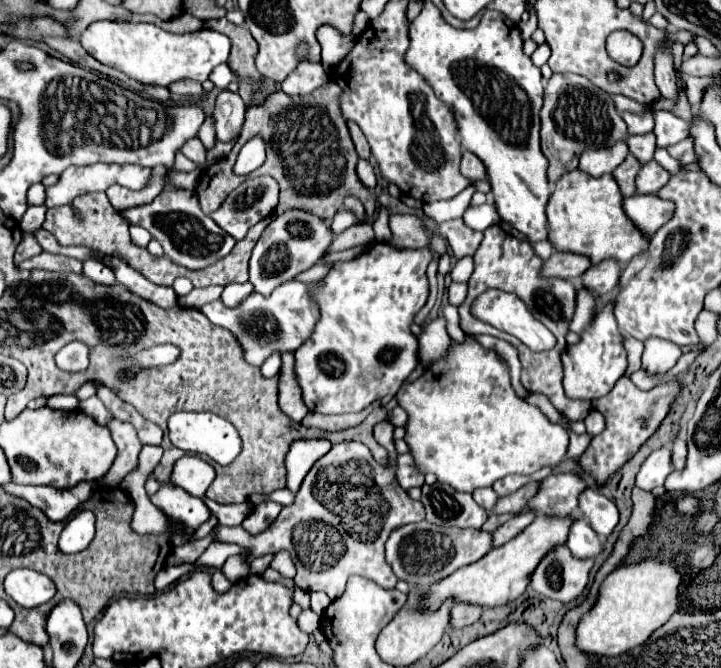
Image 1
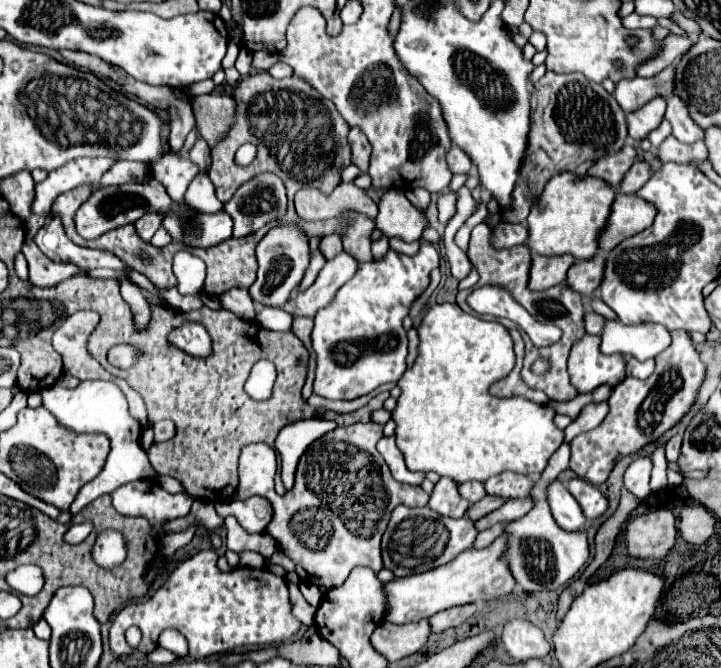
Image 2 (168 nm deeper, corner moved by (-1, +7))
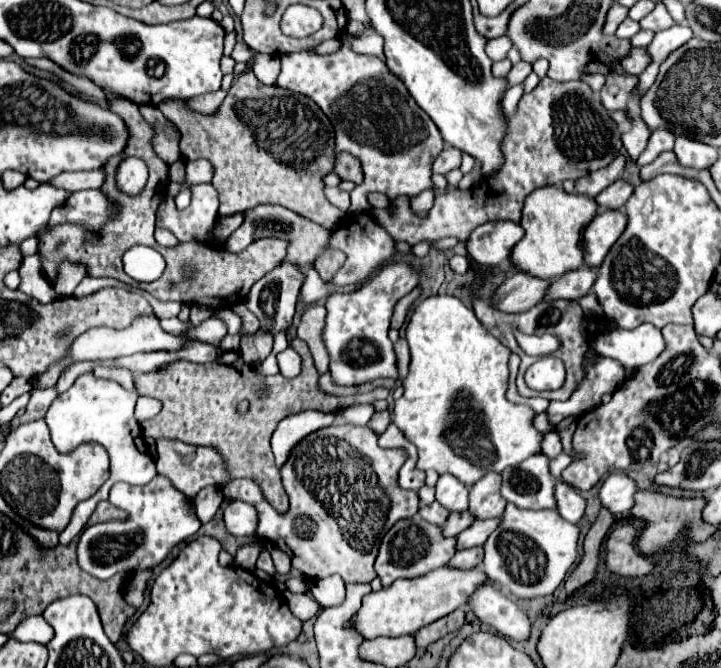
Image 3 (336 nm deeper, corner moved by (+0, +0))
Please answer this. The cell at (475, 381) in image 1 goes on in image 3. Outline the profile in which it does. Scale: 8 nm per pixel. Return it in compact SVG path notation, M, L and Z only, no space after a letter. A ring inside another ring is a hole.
M431 296L423 300L407 324L407 342L411 348L409 376L403 380L405 392L395 402L391 420L397 428L401 428L407 440L417 446L419 470L435 470L437 474L449 472L463 484L471 486L489 470L503 472L505 468L521 464L529 456L539 454L543 434L533 426L535 412L531 412L527 406L515 406L505 398L509 378L507 362L511 350L499 344L499 340L495 340L495 336L483 328L471 308L467 308L455 296ZM475 418L479 418L481 424L475 426ZM461 452L475 452L475 456L467 458Z

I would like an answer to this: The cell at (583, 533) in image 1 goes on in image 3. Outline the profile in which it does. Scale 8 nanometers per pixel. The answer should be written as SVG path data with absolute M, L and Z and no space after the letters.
M537 454L503 474L503 498L519 508L557 510L555 478L549 474L549 458Z

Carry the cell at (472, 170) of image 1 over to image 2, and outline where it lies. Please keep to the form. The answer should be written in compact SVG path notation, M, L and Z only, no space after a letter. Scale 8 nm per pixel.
M452 147L446 155L446 163L448 163L448 169L452 173L468 173L470 167L472 167L472 161L470 157L460 149L460 147Z

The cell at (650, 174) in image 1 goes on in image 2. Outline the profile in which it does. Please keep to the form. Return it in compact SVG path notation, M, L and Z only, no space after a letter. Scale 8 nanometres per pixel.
M636 161L632 165L632 169L628 169L628 173L624 175L624 181L620 183L620 193L636 193L650 175L650 165L644 161Z

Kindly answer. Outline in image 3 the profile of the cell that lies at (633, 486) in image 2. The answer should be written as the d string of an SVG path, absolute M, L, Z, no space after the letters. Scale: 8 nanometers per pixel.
M613 472L603 482L599 496L605 508L609 508L613 514L623 514L633 508L635 492L639 492L639 488L633 478L629 478L625 472Z

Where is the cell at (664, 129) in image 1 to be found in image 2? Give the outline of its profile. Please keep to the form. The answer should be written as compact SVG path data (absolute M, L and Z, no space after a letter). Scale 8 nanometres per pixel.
M664 119L664 121L662 121L662 125L660 125L660 127L656 127L656 129L648 135L648 141L650 141L650 143L652 143L652 147L656 149L656 147L658 147L658 145L660 145L660 143L670 135L670 133L672 133L672 127L670 127L670 123Z

